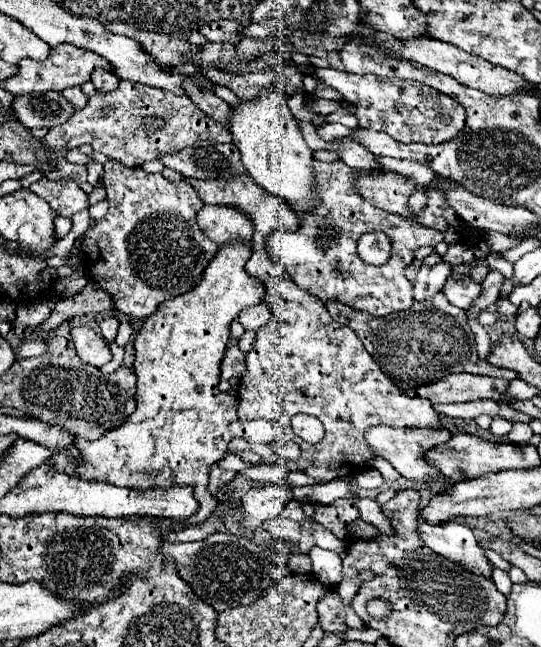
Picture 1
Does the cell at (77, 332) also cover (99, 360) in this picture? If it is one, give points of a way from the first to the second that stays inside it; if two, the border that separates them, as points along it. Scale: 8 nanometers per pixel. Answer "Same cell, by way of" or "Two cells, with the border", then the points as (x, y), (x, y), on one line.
Same cell, by way of (94, 358)

